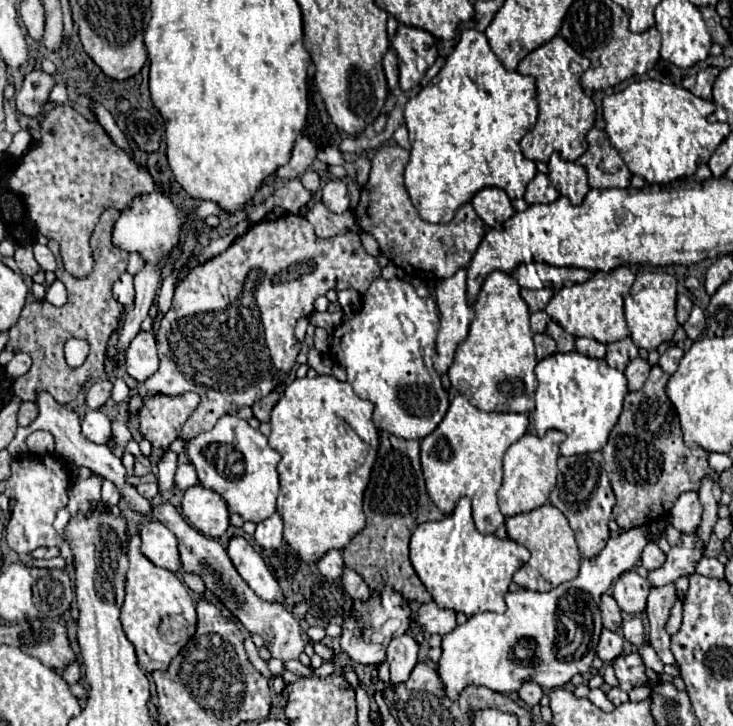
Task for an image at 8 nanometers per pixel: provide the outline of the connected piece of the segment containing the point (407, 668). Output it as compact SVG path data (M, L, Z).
M404 634L390 642L386 652L386 660L390 664L390 686L408 680L412 668L418 662L418 650L420 644L410 634Z

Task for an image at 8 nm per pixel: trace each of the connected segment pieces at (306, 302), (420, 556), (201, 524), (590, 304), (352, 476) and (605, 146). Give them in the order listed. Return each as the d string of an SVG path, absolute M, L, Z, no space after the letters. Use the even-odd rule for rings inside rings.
M288 213L276 220L262 220L250 226L248 232L238 236L222 254L196 266L186 280L180 282L174 292L172 308L166 316L162 316L156 332L158 356L162 358L160 370L140 386L140 392L130 398L128 408L134 412L140 410L144 394L162 392L172 396L188 390L196 392L200 396L200 404L190 414L179 435L186 442L192 440L200 432L210 430L220 416L236 414L242 406L252 406L262 400L264 394L280 384L280 374L284 382L302 348L300 340L294 336L296 320L312 314L312 306L318 296L324 296L328 290L344 288L354 288L364 294L372 280L380 278L380 272L382 268L378 260L364 252L358 232L346 230L344 234L322 240L314 234L304 216ZM264 344L270 364L264 364Z
M460 498L454 512L438 522L422 522L416 526L410 538L410 560L412 566L432 594L434 602L442 608L452 608L468 616L478 612L504 612L508 586L514 572L526 564L530 552L526 546L498 538L496 534L480 534L472 520L472 500Z
M196 484L184 492L180 508L186 522L204 536L220 538L230 526L224 498L202 484Z
M620 266L612 272L594 272L584 284L558 290L546 306L546 314L556 320L572 336L594 338L602 344L610 344L628 336L628 326L624 320L622 304L630 293L635 274L628 266Z
M334 376L296 378L272 408L272 434L268 444L282 456L278 464L278 514L284 520L284 540L306 562L316 562L330 548L344 548L364 528L362 498L378 452L378 428L370 420L372 410L372 402L356 396L348 382L340 382Z
M592 128L586 136L588 150L576 160L588 172L588 182L592 188L628 188L630 170L620 158L620 152L610 144L604 130Z

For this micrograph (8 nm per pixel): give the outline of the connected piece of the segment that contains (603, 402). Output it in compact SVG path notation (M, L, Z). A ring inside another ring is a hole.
M556 352L538 362L536 378L538 390L532 420L538 436L544 436L550 428L566 432L568 438L560 444L562 456L602 450L610 430L618 422L624 396L628 394L628 380L624 378L624 374L616 368L610 368L608 362L588 358L580 352Z

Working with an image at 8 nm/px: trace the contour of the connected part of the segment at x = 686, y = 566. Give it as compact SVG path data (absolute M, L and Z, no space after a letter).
M696 532L682 534L680 544L672 546L666 554L666 562L662 568L648 574L648 582L652 586L662 586L668 582L674 582L680 576L690 576L696 572L698 562L704 558L704 542L700 542L700 536Z

